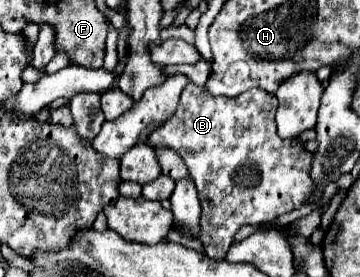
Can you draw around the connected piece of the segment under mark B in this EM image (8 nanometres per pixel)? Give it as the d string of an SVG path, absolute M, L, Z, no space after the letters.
M187 84L181 92L181 102L175 112L175 118L167 120L163 126L155 128L149 136L149 144L155 148L173 148L187 164L191 174L197 174L197 192L201 200L201 232L199 240L205 244L205 254L215 260L223 260L235 232L245 224L267 224L287 212L297 210L307 204L313 194L311 178L311 160L303 144L297 138L279 138L275 130L275 94L267 94L259 88L251 88L235 98L211 96L205 88Z

